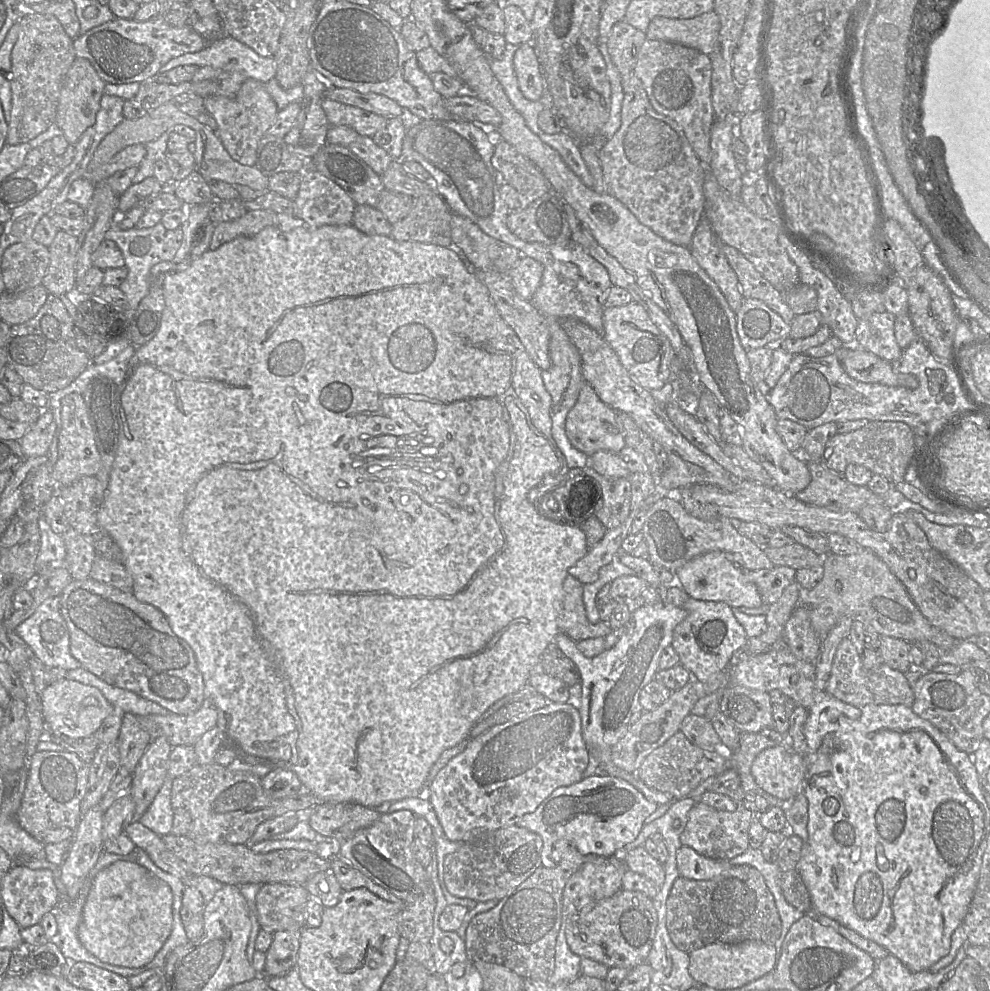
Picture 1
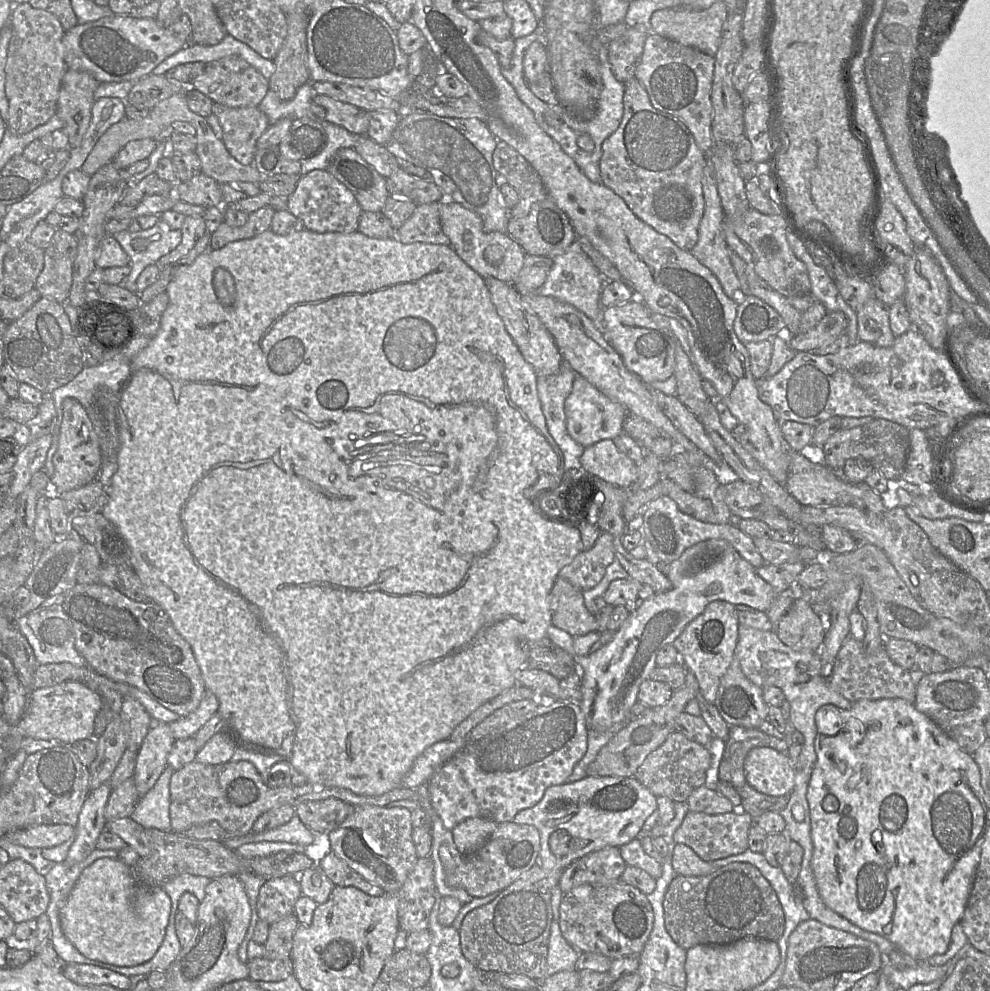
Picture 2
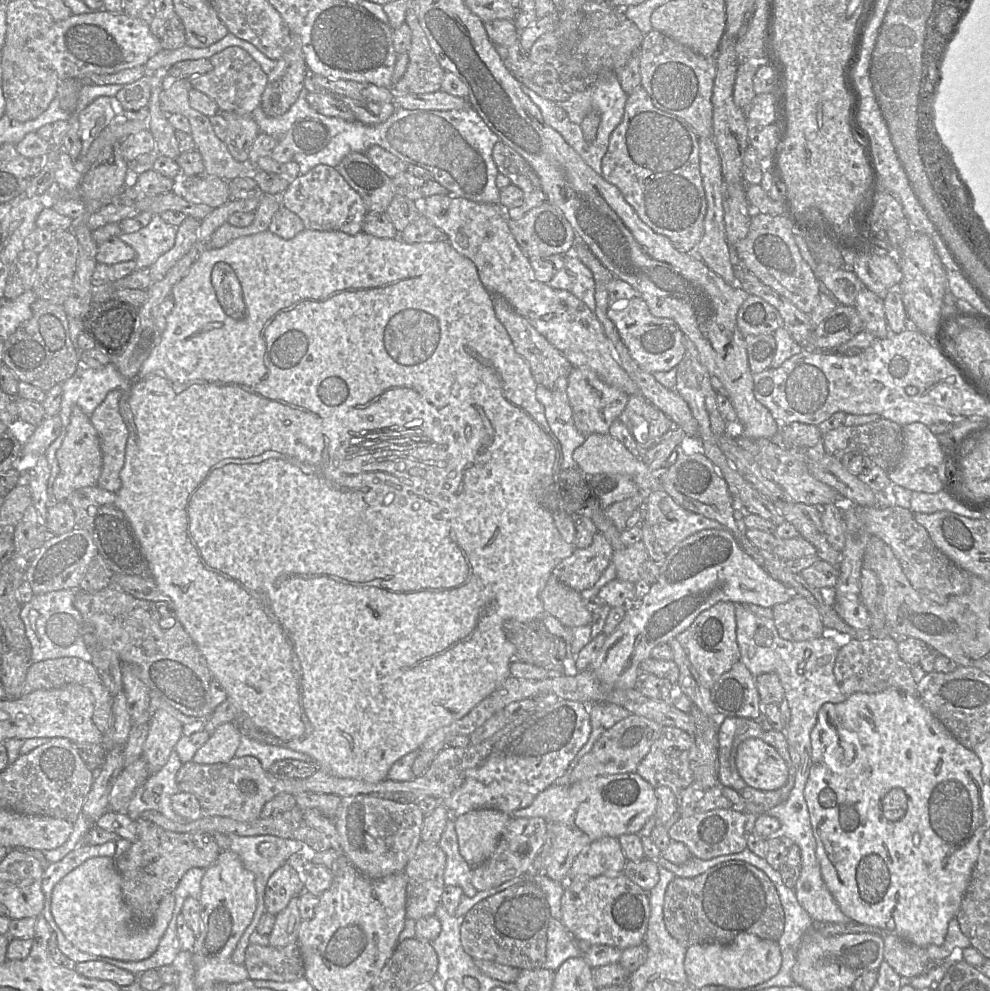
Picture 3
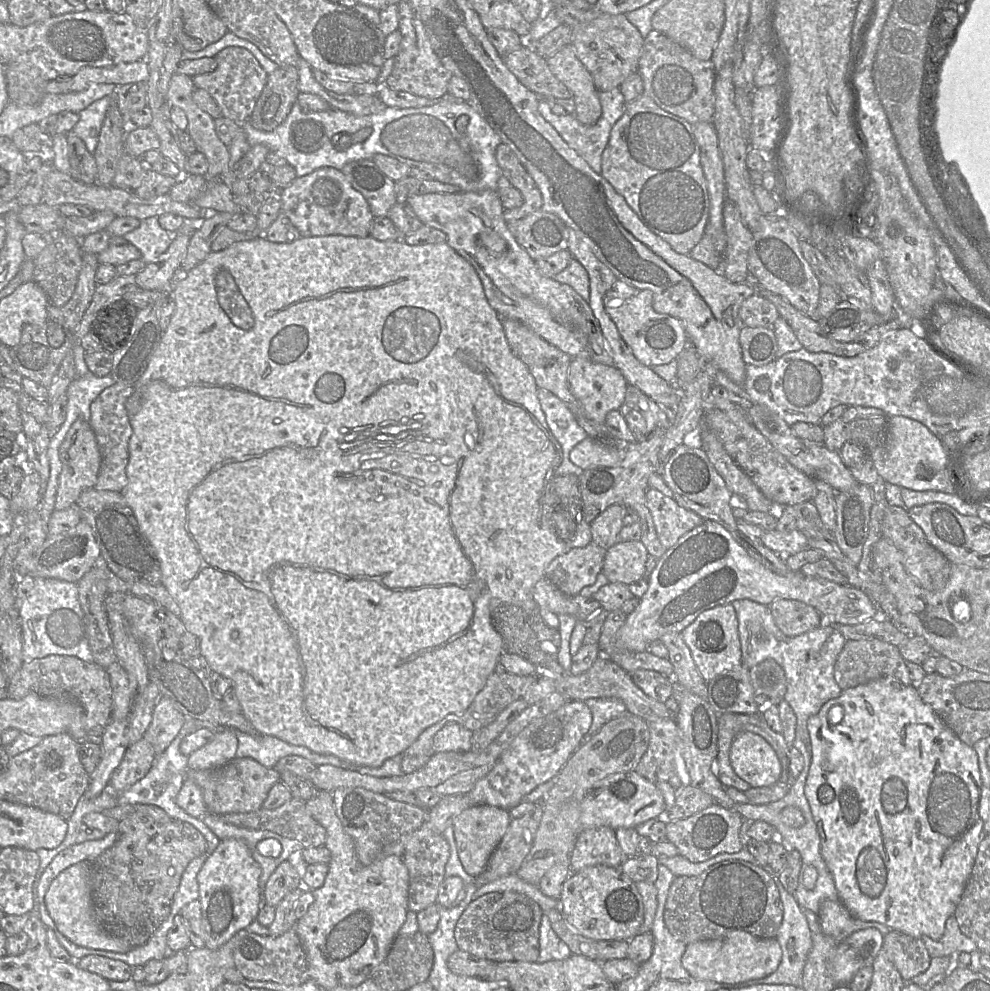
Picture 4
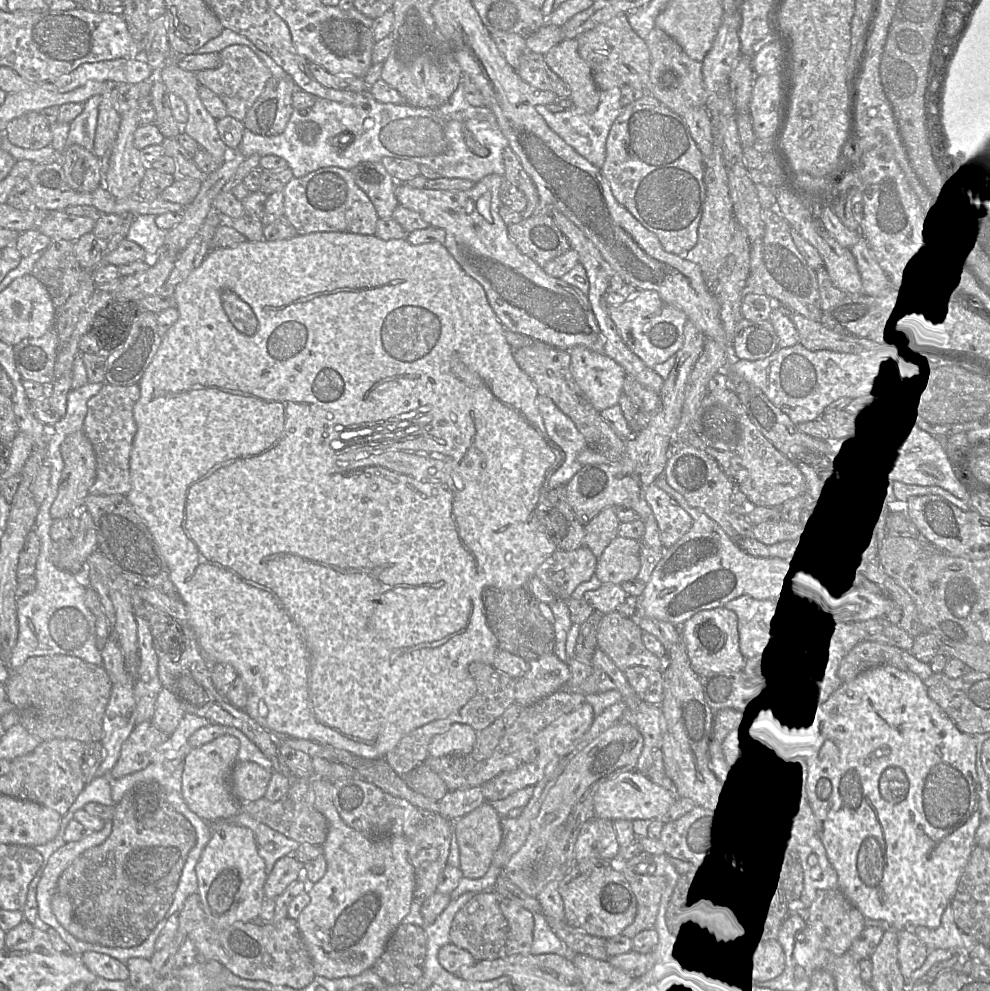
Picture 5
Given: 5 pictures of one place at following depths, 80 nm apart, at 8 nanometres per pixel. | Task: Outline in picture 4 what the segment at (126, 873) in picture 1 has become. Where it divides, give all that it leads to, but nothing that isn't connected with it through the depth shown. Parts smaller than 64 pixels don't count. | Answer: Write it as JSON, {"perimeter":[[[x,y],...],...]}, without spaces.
{"perimeter":[[[92,861],[79,862],[62,871],[52,882],[45,896],[49,915],[58,930],[72,943],[86,948],[126,953],[134,947],[111,936],[100,925],[91,892]]]}

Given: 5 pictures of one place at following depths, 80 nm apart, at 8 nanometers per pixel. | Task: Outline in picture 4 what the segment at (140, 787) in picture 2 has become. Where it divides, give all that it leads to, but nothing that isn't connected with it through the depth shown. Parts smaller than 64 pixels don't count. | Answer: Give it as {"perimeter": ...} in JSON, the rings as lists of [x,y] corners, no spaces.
{"perimeter":[[[160,696],[154,708],[151,724],[143,736],[154,748],[156,756],[171,744],[184,722],[185,715],[168,697]]]}

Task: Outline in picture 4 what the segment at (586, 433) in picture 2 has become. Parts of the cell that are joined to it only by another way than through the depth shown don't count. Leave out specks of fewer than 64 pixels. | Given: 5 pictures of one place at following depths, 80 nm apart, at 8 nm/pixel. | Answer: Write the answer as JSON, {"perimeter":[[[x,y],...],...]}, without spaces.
{"perimeter":[[[573,357],[568,370],[568,385],[571,393],[581,403],[586,416],[604,424],[606,415],[612,410],[619,410],[623,405],[628,383],[614,365],[595,363],[584,357]]]}

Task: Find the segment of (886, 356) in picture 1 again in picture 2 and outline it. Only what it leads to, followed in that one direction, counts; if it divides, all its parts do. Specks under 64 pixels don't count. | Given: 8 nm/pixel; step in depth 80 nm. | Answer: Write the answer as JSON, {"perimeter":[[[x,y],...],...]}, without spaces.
{"perimeter":[[[876,297],[869,299],[856,312],[858,319],[858,339],[878,347],[891,347],[895,336],[889,322],[889,307]]]}

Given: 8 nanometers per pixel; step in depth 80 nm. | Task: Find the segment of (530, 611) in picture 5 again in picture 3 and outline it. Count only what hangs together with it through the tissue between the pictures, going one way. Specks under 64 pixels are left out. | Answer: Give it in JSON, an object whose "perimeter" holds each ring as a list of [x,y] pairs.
{"perimeter":[[[508,619],[503,623],[503,632],[515,646],[515,659],[544,668],[549,676],[563,674],[566,642],[549,632],[543,619],[528,622]]]}

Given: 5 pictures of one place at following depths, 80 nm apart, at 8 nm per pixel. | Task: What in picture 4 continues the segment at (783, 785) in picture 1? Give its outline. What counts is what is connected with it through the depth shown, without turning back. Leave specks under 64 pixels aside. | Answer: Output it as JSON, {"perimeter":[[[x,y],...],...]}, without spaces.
{"perimeter":[[[739,733],[731,744],[729,757],[735,773],[751,787],[771,786],[781,776],[775,750],[758,734]]]}

